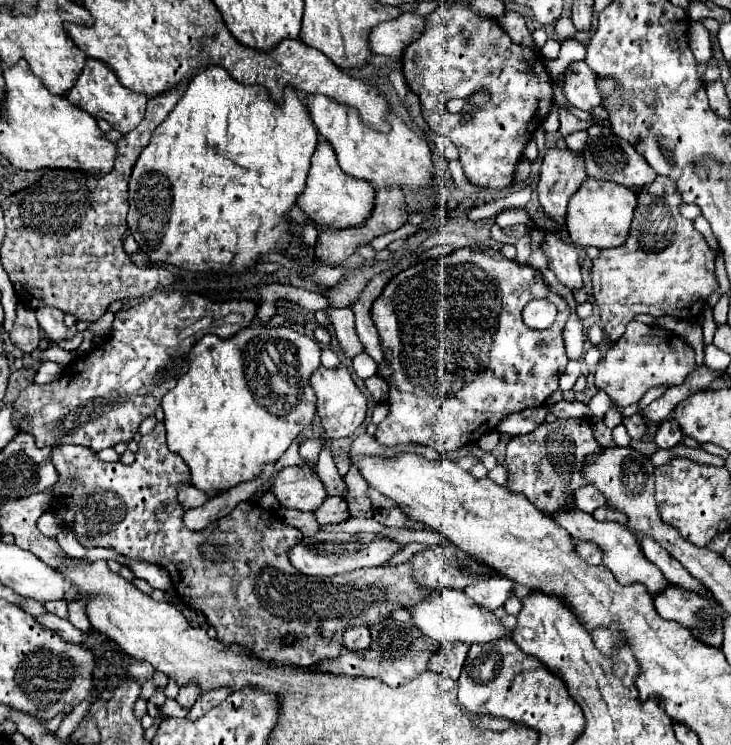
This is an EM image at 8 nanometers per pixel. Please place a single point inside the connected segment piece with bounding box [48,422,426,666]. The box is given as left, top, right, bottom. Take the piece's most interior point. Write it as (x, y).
(134, 509)

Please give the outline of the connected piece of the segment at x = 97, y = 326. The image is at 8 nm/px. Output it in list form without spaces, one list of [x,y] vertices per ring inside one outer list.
[[[106,312],[102,318],[98,318],[96,322],[90,324],[90,328],[86,330],[86,338],[92,340],[92,336],[106,336],[112,328],[112,320],[114,320],[114,312]]]

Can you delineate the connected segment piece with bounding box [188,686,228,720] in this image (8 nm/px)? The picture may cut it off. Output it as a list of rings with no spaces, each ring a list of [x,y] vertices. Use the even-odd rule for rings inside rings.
[[[222,686],[222,688],[218,688],[218,690],[210,690],[210,692],[202,694],[202,696],[196,700],[196,704],[192,706],[192,710],[190,710],[188,718],[190,718],[190,720],[200,718],[204,712],[208,712],[208,708],[212,708],[212,706],[220,704],[226,696],[228,696],[228,688],[226,688],[226,686]]]

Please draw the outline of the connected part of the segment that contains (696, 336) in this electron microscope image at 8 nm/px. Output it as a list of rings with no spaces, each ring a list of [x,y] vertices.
[[[662,316],[658,320],[658,324],[676,332],[678,336],[684,336],[684,340],[688,340],[688,344],[692,344],[692,348],[696,352],[696,364],[702,362],[704,342],[702,342],[702,328],[696,320],[678,320],[678,318],[670,318],[670,316]]]

